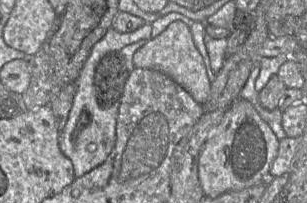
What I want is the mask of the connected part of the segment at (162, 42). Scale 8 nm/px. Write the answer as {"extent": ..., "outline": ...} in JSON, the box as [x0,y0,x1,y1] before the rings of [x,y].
{"extent":[133,21,211,105],"outline":[[[174,21],[159,36],[146,42],[133,55],[135,68],[160,71],[183,87],[192,98],[203,105],[210,94],[211,81],[208,78],[203,58],[194,44],[190,28],[182,21]]]}

